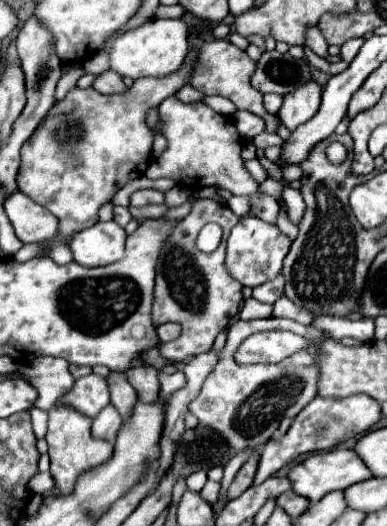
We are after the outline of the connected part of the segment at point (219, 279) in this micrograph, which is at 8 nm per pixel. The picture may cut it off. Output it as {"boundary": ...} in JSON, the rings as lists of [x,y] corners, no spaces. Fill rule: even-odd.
{"boundary":[[[199,199],[191,213],[181,219],[181,223],[169,235],[157,263],[157,279],[155,279],[155,297],[153,297],[153,323],[179,323],[183,333],[179,339],[163,343],[161,355],[171,363],[181,363],[185,357],[195,357],[213,347],[215,337],[229,327],[229,323],[237,317],[239,305],[243,301],[241,289],[243,285],[233,279],[225,267],[225,243],[233,225],[239,223],[239,217],[223,203],[211,199]],[[217,223],[223,229],[223,239],[217,251],[201,253],[195,247],[195,239],[203,225]]]}

